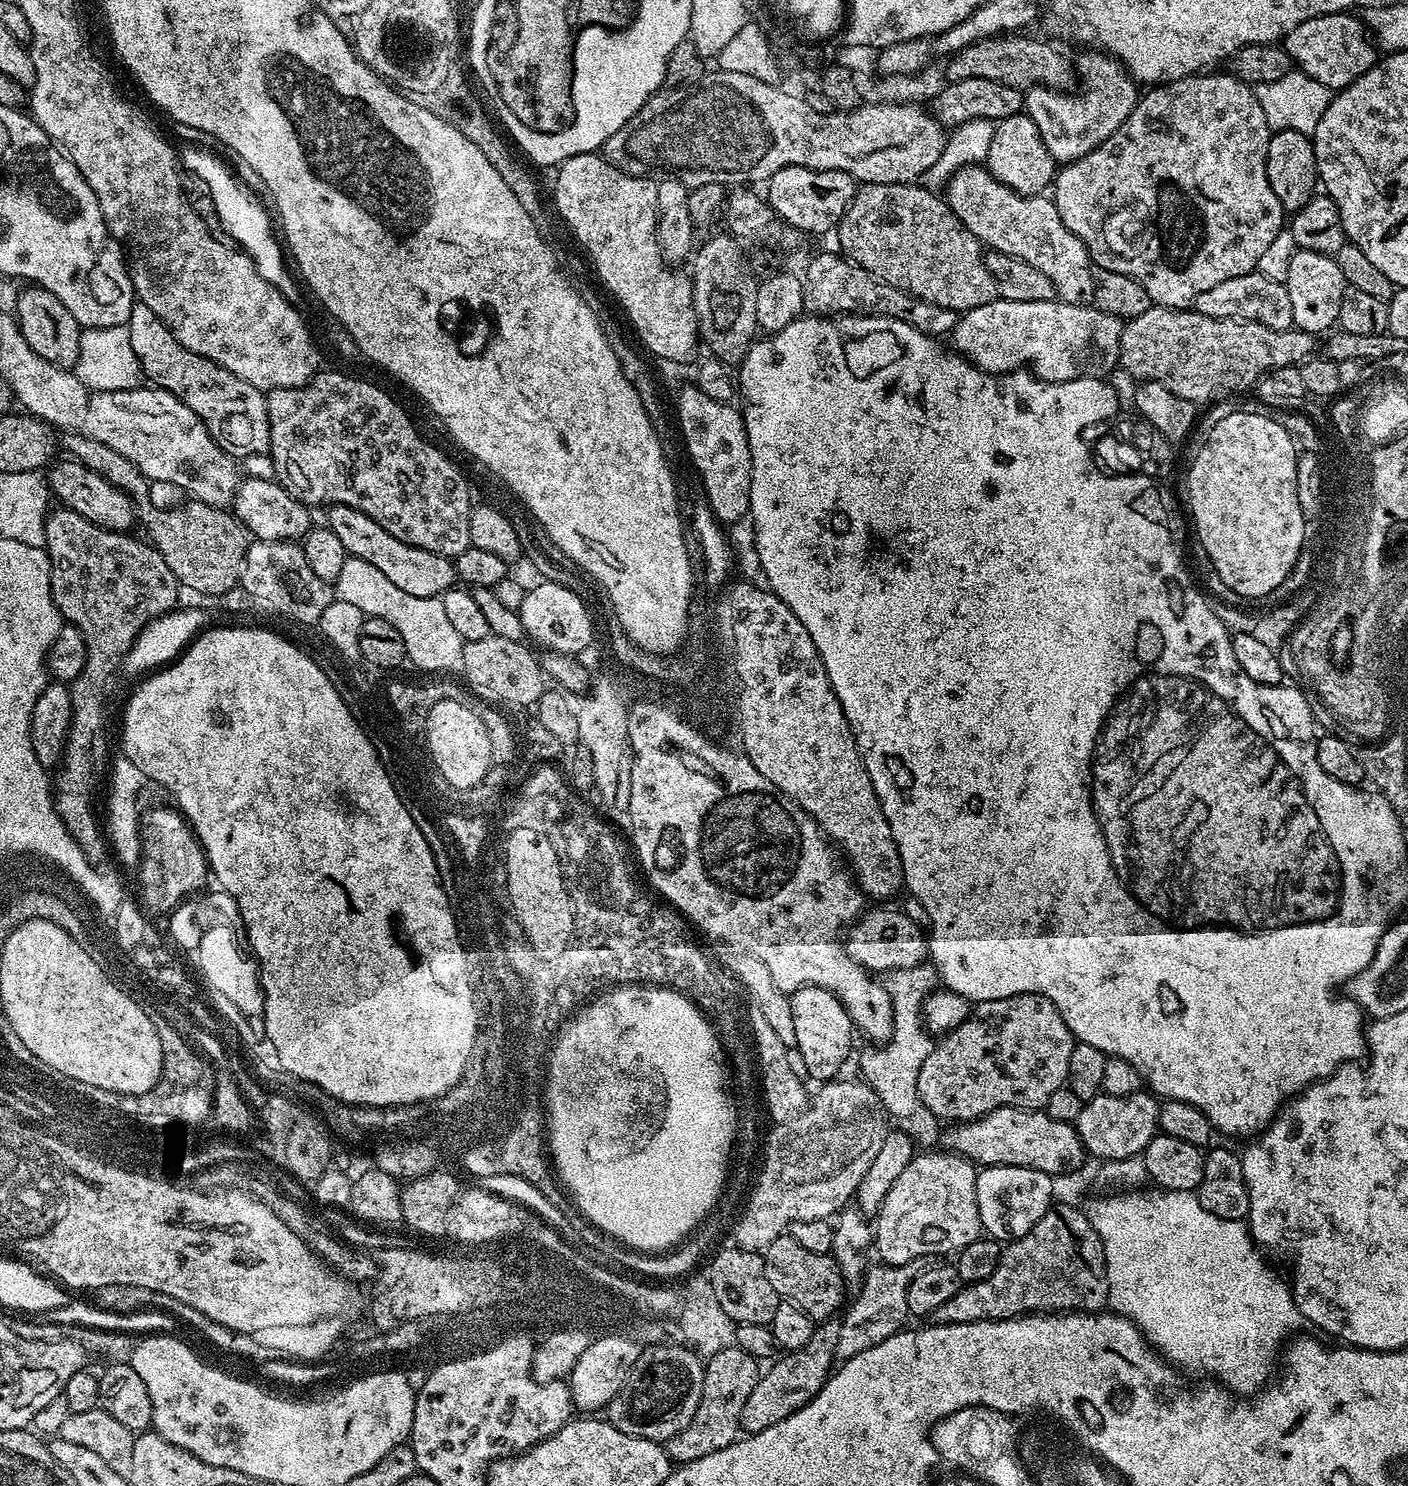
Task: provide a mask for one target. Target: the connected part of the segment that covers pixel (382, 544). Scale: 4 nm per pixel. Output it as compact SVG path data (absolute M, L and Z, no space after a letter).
M333 504L327 512L326 527L334 530L334 535L342 542L342 546L346 546L349 556L362 558L364 562L370 562L370 566L382 570L382 574L386 574L386 578L390 578L390 582L394 582L398 590L406 590L406 594L414 594L414 598L439 598L449 588L457 587L456 565L449 557L410 546L394 538L390 530L378 526L378 522L374 522L374 518L370 518L362 510Z

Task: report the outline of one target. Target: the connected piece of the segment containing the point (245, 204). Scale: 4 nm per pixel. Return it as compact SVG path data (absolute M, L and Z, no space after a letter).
M195 146L185 147L181 151L181 167L189 174L199 178L210 190L210 196L214 199L215 209L218 211L219 221L228 233L229 239L234 241L243 251L251 256L256 264L256 269L262 278L274 285L276 289L294 305L301 303L302 294L298 288L299 283L295 275L290 274L284 262L283 247L274 238L272 226L268 220L265 210L258 204L254 204L251 198L238 186L235 178L228 172L227 168L220 162L217 155L207 149L199 149Z

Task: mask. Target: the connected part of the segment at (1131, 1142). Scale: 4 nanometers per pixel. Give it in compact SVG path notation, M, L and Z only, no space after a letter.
M1148 1090L1125 1096L1101 1094L1092 1100L1085 1100L1082 1114L1078 1114L1074 1127L1089 1157L1097 1156L1100 1162L1130 1158L1141 1155L1145 1146L1158 1134L1159 1109L1157 1097Z

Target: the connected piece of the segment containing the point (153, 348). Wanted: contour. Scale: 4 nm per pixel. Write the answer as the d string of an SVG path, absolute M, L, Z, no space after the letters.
M133 303L126 327L141 373L147 379L149 376L155 387L165 388L174 394L174 398L190 406L222 451L233 458L264 456L269 451L270 426L265 393L250 386L250 382L242 382L242 378L230 374L230 370L210 362L210 358L202 358L194 354L194 350L186 350L186 346L174 338L172 331L160 321L154 310L150 310L150 306Z

